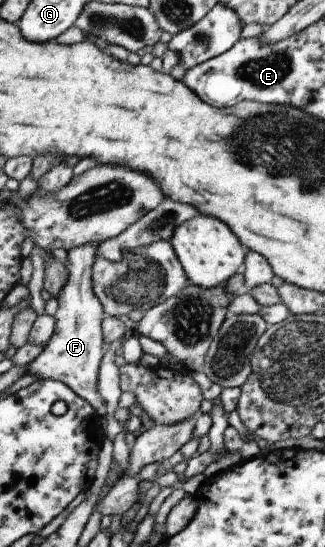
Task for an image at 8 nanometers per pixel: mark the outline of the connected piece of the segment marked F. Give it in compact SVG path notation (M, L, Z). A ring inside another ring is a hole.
M90 243L67 252L65 265L69 270L69 281L57 298L59 308L55 314L56 332L42 354L29 364L27 373L35 374L40 379L65 382L76 394L90 402L98 414L106 417L106 401L99 391L99 372L104 358L103 322L108 314L93 289L93 264L101 244Z

